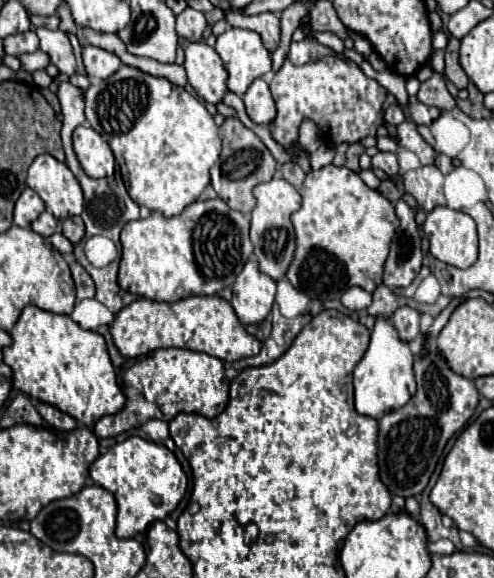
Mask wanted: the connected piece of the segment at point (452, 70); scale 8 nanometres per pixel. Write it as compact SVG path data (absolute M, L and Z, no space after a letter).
M450 36L448 47L446 47L446 69L444 69L444 75L452 85L456 85L456 89L466 89L468 75L462 71L460 63L458 63L458 47L460 47L460 41L456 37Z

